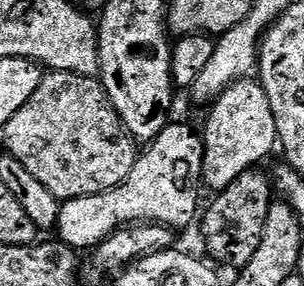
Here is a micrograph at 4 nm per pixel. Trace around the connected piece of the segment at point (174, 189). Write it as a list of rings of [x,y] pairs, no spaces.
[[[172,121],[166,128],[154,138],[153,143],[149,144],[139,154],[138,159],[134,163],[134,168],[132,173],[126,182],[122,183],[119,187],[114,187],[111,191],[105,191],[104,193],[96,193],[95,195],[89,195],[88,197],[76,197],[75,199],[65,200],[58,208],[58,222],[56,224],[56,230],[58,230],[57,238],[61,242],[66,243],[68,246],[75,249],[83,249],[82,247],[90,247],[89,249],[96,249],[99,245],[103,243],[110,235],[113,235],[115,231],[121,231],[124,227],[129,227],[131,225],[137,225],[139,223],[160,223],[164,227],[171,229],[179,229],[178,227],[186,227],[190,222],[197,220],[200,215],[200,207],[198,211],[198,190],[203,190],[204,180],[202,177],[202,162],[204,161],[204,139],[201,134],[198,135],[190,127],[185,127],[184,124],[178,123],[178,121]]]

